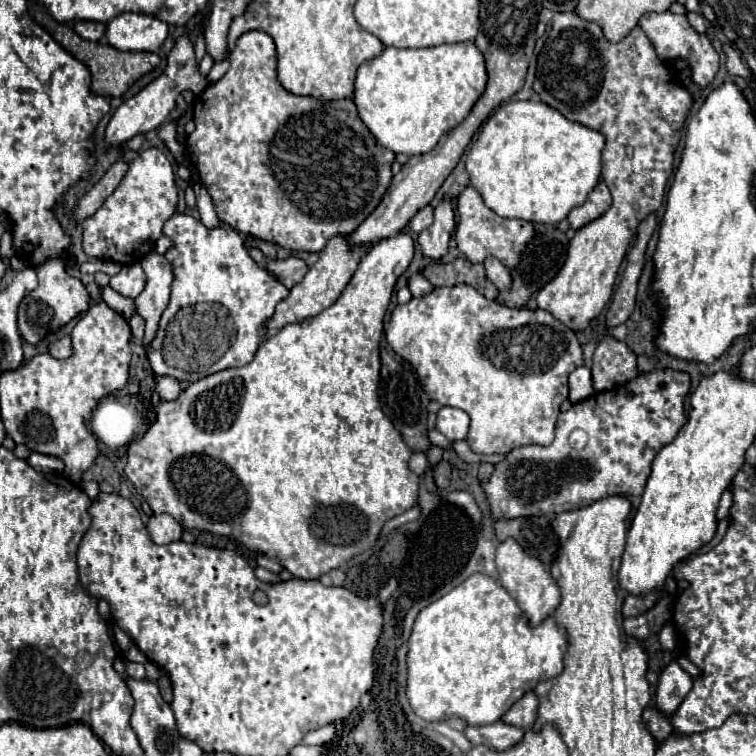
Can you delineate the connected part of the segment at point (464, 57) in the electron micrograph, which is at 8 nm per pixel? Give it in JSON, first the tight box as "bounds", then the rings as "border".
{"bounds":[354,42,488,156],"border":[[[474,42],[440,44],[432,48],[386,48],[380,56],[364,62],[358,68],[354,102],[362,122],[384,148],[396,154],[414,156],[430,152],[442,134],[458,126],[468,116],[476,100],[484,94],[486,82],[488,74],[484,56]]]}

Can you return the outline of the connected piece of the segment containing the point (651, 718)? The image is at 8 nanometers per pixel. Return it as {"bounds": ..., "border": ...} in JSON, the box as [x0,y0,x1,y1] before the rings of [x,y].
{"bounds":[642,708,672,744],"border":[[[646,708],[642,712],[642,718],[644,718],[644,724],[646,724],[648,732],[654,736],[654,740],[658,744],[664,742],[672,734],[672,724],[670,724],[668,716],[664,716],[662,712],[658,712],[656,708]]]}

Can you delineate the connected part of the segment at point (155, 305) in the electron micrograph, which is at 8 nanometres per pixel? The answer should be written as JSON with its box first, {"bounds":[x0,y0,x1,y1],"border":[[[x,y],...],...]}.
{"bounds":[134,254,172,348],"border":[[[148,254],[142,260],[142,270],[146,274],[146,288],[142,294],[134,300],[134,314],[142,316],[146,330],[144,330],[144,348],[150,346],[150,342],[156,336],[160,316],[164,308],[168,306],[170,298],[170,284],[172,284],[172,274],[170,274],[170,262],[162,254]]]}

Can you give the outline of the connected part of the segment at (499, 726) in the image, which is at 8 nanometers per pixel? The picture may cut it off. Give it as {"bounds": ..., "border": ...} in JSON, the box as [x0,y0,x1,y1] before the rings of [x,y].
{"bounds":[466,720,524,750],"border":[[[498,720],[496,724],[488,724],[488,726],[468,726],[466,728],[466,738],[472,744],[486,744],[492,750],[508,750],[510,746],[518,744],[524,736],[522,728],[504,724],[502,720]]]}

